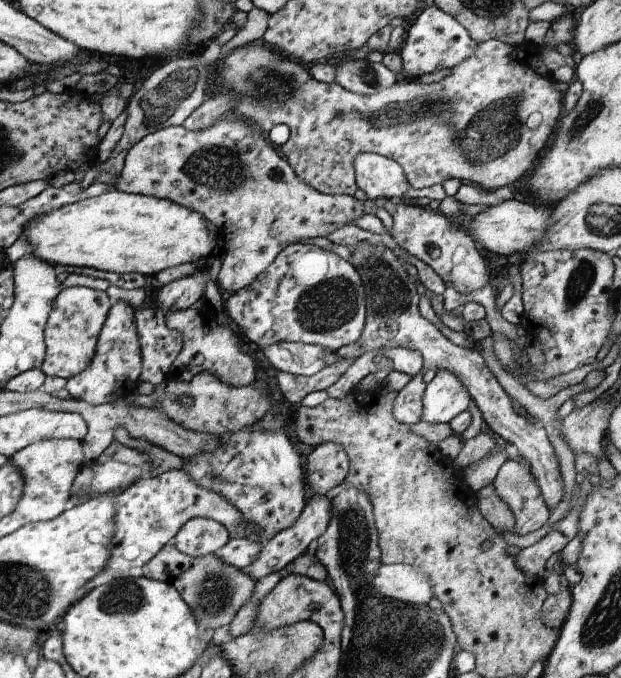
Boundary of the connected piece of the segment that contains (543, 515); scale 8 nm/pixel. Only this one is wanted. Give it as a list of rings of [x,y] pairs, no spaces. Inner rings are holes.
[[[523,457],[519,461],[507,459],[500,466],[500,470],[498,470],[496,478],[492,482],[496,494],[512,510],[516,520],[516,535],[520,536],[526,536],[526,534],[542,528],[548,522],[548,516],[551,513],[541,494],[536,478],[534,478],[534,474],[530,470],[529,463]]]

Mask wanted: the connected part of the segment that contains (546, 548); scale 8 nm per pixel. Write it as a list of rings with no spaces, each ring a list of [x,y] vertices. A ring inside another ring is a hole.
[[[552,527],[544,538],[532,546],[524,547],[522,552],[514,558],[514,562],[526,576],[542,577],[548,558],[556,552],[561,552],[568,542],[564,533]]]

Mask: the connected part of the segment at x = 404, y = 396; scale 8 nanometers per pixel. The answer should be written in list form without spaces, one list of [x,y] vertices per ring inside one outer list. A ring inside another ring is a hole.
[[[422,372],[416,374],[396,395],[395,418],[404,424],[422,422],[422,398],[427,385],[422,377]]]

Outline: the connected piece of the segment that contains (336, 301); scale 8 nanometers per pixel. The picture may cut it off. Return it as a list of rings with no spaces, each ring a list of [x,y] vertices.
[[[291,243],[271,264],[258,280],[230,295],[224,304],[224,312],[248,342],[258,344],[261,349],[282,341],[304,342],[336,353],[343,346],[359,340],[368,313],[367,294],[359,270],[350,261],[314,244]]]

